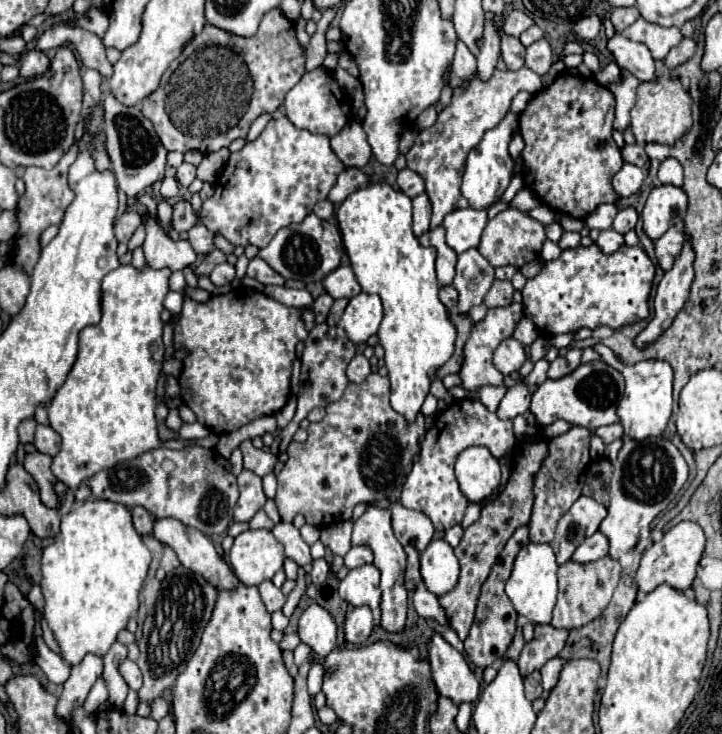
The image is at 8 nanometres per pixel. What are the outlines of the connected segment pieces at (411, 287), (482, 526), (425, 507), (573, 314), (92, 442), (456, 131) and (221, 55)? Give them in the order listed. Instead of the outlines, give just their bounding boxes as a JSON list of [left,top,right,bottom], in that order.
[[336,182,456,422],[438,440,548,640],[400,398,516,532],[522,244,654,336],[46,264,219,490],[406,66,542,230],[142,8,306,154]]

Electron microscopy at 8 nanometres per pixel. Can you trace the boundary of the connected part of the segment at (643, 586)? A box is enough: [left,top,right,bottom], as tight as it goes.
[636,522,704,592]

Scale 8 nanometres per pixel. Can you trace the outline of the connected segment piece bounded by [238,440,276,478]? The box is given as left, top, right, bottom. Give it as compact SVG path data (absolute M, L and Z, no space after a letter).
M244 440L238 448L242 450L242 456L244 456L244 468L252 470L252 472L258 474L260 478L274 470L276 456L274 456L272 452L264 452L264 450L254 448L254 446L252 446L252 440Z

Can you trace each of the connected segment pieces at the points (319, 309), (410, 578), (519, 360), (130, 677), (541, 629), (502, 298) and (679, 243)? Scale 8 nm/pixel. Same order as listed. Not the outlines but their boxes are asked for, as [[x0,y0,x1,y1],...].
[[312,294,334,324],[404,546,422,588],[494,338,526,376],[120,660,142,690],[518,624,568,676],[484,280,514,308],[654,228,684,272]]

